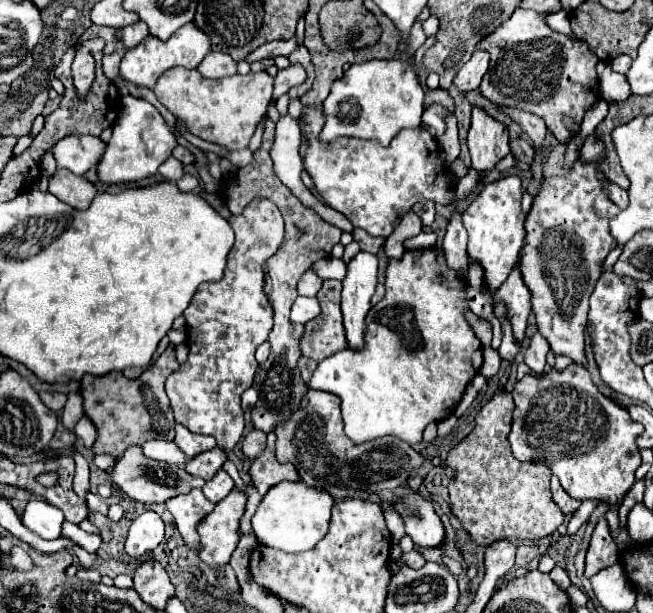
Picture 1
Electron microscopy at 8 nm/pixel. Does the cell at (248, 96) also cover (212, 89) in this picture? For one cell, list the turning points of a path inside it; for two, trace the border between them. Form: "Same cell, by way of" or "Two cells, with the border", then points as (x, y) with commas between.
Same cell, by way of (230, 95)

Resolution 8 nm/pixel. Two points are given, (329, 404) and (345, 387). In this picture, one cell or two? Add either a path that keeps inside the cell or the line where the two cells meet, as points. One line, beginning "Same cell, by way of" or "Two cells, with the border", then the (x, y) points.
Two cells, with the border (308, 389), (330, 392), (341, 397), (345, 434), (355, 444), (369, 442), (369, 440), (388, 435), (404, 441)

